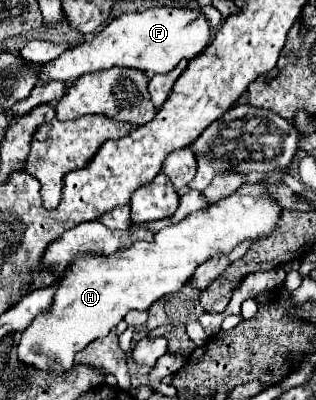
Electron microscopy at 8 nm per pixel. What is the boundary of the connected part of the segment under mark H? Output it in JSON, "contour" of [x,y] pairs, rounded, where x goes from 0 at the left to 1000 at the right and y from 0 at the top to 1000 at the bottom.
{"contour":[[[889,428],[889,433],[864,433],[839,448],[826,448],[813,458],[769,458],[725,493],[706,493],[687,508],[668,508],[661,518],[604,533],[579,553],[497,578],[484,603],[427,603],[408,623],[364,638],[364,648],[326,648],[307,638],[256,638],[199,688],[155,788],[130,788],[130,798],[111,798],[111,808],[98,808],[98,818],[85,818],[85,828],[66,833],[66,853],[54,863],[60,903],[79,913],[149,923],[149,928],[187,928],[187,933],[218,928],[231,918],[237,883],[269,873],[288,853],[332,843],[402,788],[402,778],[472,773],[478,758],[491,758],[516,738],[560,733],[604,698],[617,673],[636,658],[649,658],[655,648],[731,633],[775,598],[807,608],[807,603],[839,598],[858,583],[870,583],[883,573],[896,518],[851,488],[851,468],[889,463],[896,443],[908,443],[908,438],[921,438],[921,433]]]}

